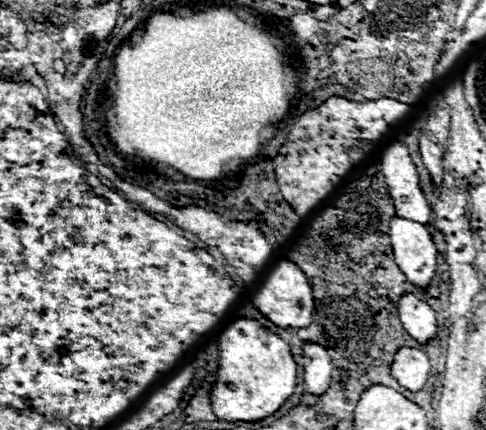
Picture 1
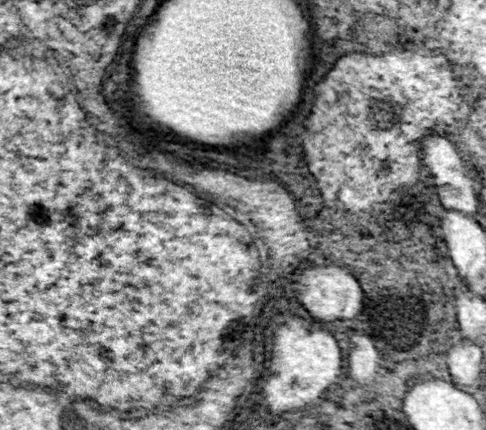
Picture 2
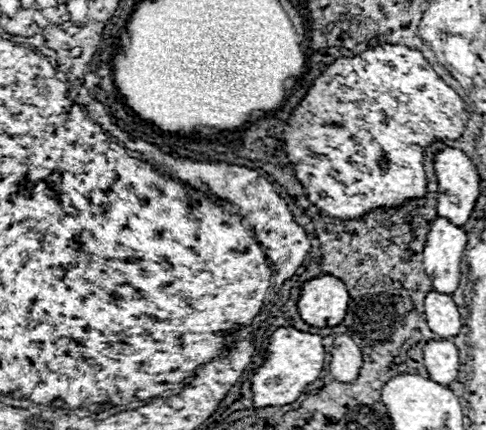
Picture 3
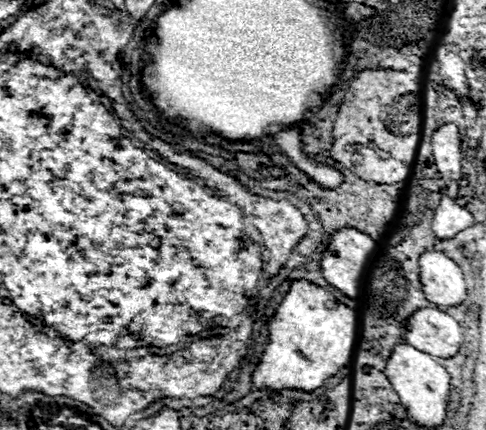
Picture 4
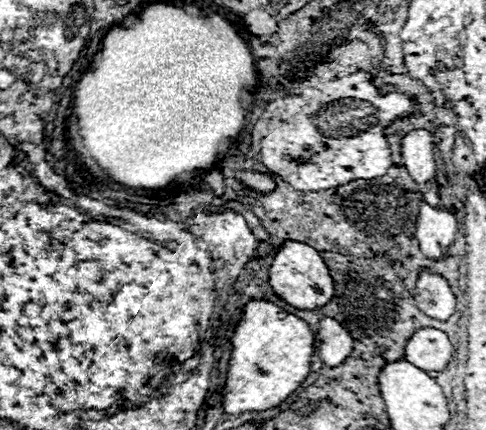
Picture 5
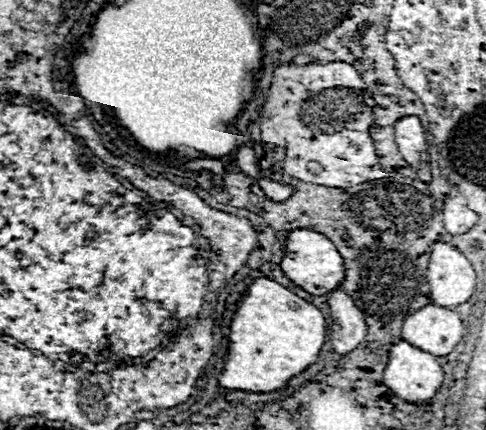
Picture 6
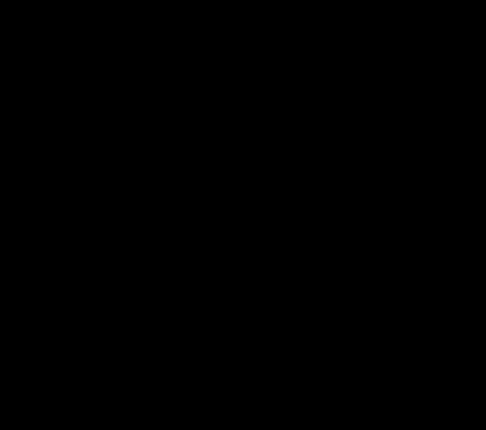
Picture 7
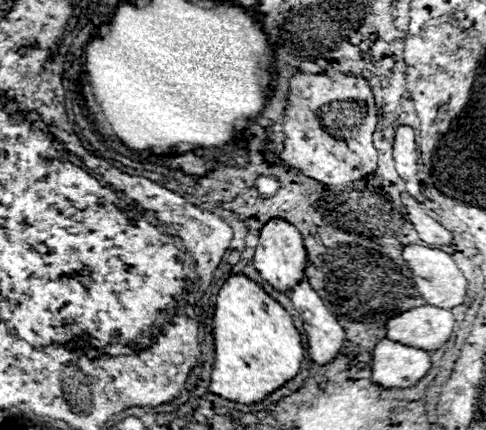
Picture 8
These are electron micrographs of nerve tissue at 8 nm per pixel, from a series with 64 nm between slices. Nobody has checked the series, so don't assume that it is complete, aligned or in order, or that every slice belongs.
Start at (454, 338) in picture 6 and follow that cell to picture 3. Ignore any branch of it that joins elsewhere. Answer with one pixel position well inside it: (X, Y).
(441, 356)

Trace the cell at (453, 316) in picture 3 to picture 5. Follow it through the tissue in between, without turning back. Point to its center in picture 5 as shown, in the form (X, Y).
(434, 296)

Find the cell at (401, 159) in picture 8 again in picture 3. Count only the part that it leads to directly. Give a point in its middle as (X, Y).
(460, 193)

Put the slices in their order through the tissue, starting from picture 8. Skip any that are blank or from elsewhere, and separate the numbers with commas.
8, 6, 4, 5, 1, 2, 3

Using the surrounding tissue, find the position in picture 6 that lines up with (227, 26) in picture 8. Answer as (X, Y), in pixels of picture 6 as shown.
(218, 13)

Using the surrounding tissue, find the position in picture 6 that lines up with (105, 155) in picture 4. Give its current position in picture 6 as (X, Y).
(76, 178)

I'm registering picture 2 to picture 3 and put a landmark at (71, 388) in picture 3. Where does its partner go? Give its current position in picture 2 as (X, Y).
(103, 390)

